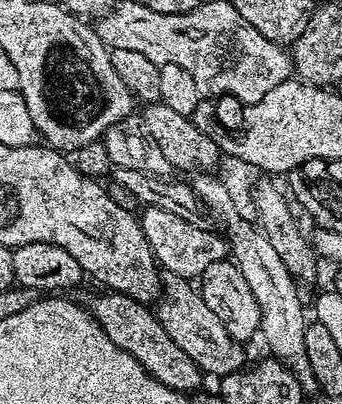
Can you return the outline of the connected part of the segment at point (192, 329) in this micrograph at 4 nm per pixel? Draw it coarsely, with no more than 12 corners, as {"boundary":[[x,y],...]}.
{"boundary":[[161,273],[155,312],[208,376],[244,368],[246,346],[184,277]]}

